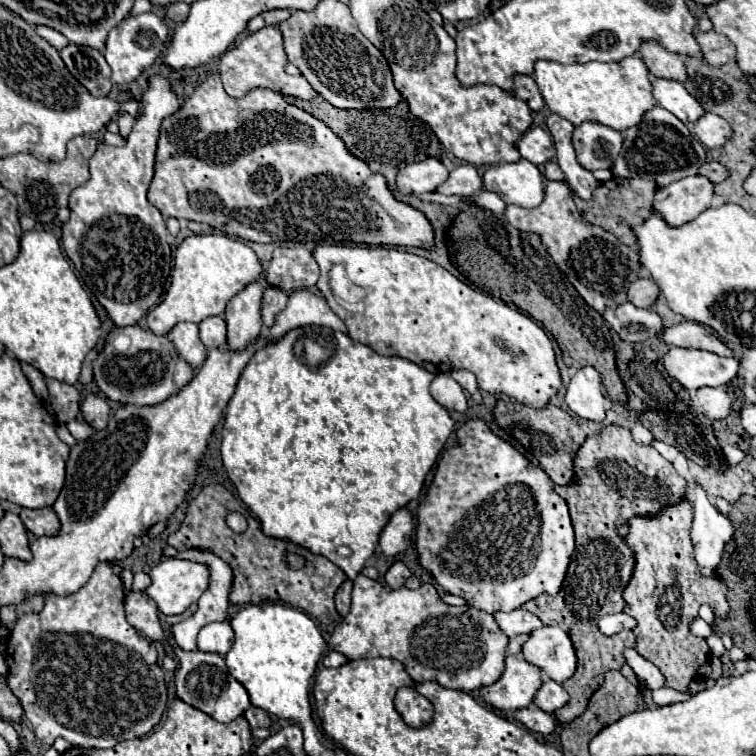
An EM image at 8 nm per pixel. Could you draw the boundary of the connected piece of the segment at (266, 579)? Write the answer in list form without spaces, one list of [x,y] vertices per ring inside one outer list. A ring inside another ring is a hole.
[[[219,483],[205,485],[199,491],[199,495],[195,499],[191,499],[181,529],[177,533],[169,535],[167,543],[177,549],[185,549],[185,547],[207,549],[207,551],[219,555],[223,561],[227,561],[235,575],[233,589],[229,595],[231,603],[235,603],[235,605],[261,603],[261,601],[283,601],[295,609],[309,613],[313,619],[317,619],[319,623],[325,623],[325,625],[339,619],[333,597],[335,597],[339,585],[347,579],[345,573],[337,565],[333,565],[329,559],[325,559],[323,555],[315,555],[309,549],[299,547],[285,539],[267,537],[261,531],[259,519],[255,519],[251,515],[251,511],[247,511],[245,503],[235,499],[233,493]],[[229,511],[239,511],[247,517],[249,529],[245,533],[237,535],[227,527],[225,515]],[[285,551],[295,551],[295,553],[303,555],[307,559],[307,565],[297,571],[289,569],[283,561]]]

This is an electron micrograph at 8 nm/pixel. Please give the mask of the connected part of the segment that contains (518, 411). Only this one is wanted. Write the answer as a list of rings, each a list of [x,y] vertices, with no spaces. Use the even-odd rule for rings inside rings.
[[[499,399],[495,407],[495,419],[499,427],[503,427],[509,435],[513,435],[525,449],[529,449],[539,459],[541,469],[551,477],[553,483],[567,485],[575,481],[575,471],[573,471],[575,451],[579,451],[587,435],[565,409],[555,405],[547,405],[545,409],[531,409],[513,399]]]

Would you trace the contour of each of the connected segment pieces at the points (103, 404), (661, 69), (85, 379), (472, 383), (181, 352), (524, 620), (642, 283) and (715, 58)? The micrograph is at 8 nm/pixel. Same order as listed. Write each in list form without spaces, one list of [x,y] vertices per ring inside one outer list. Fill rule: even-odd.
[[[87,395],[81,403],[81,415],[83,419],[93,427],[93,429],[105,429],[107,427],[107,419],[109,419],[109,405],[101,395]]]
[[[645,41],[639,49],[639,57],[645,61],[645,65],[653,77],[673,79],[679,83],[687,81],[683,57],[665,51],[657,41]]]
[[[91,351],[91,353],[85,357],[85,361],[83,361],[83,367],[81,367],[81,377],[79,377],[79,383],[83,383],[83,385],[89,385],[89,383],[93,381],[92,363],[95,357],[97,357],[97,351]]]
[[[457,369],[457,371],[451,371],[451,377],[463,387],[463,389],[467,389],[469,393],[471,393],[471,397],[473,397],[473,401],[475,403],[481,403],[483,401],[483,397],[481,397],[481,393],[479,393],[479,389],[477,389],[477,381],[475,381],[475,375],[471,373],[471,371],[465,371],[465,369]]]
[[[177,323],[167,337],[175,345],[179,359],[187,361],[191,367],[199,367],[205,361],[207,349],[199,339],[199,329],[195,323]]]
[[[515,609],[515,611],[509,611],[509,613],[503,613],[503,611],[497,611],[495,615],[495,621],[497,625],[501,627],[501,631],[513,639],[521,633],[531,633],[535,629],[539,629],[543,623],[541,619],[535,615],[535,613],[529,613],[525,609]]]
[[[651,277],[635,279],[635,283],[631,283],[631,287],[627,291],[629,301],[641,309],[649,309],[655,303],[657,295],[659,295],[659,285]]]
[[[717,31],[697,33],[697,41],[709,65],[721,67],[727,63],[735,63],[735,45],[725,35],[719,35]]]

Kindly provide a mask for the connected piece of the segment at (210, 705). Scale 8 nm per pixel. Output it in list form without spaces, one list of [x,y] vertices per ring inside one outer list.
[[[177,651],[179,669],[175,673],[175,687],[177,697],[203,713],[211,715],[219,723],[229,723],[243,715],[243,711],[251,705],[247,689],[229,675],[225,659],[217,653],[203,653],[203,651]]]

